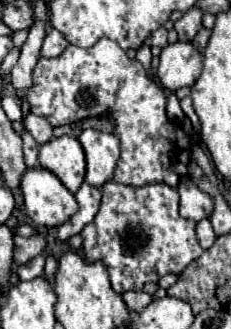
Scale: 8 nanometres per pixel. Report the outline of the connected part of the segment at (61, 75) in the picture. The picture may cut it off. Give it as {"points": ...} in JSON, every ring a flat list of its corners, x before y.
{"points":[[100,39,90,49,82,49,76,45,68,45,60,57,54,59,40,59,34,69,34,85,28,93,18,93,18,97,26,95,30,103,30,111,34,115,46,117,52,125,66,125,86,117,110,117,116,123,116,135,120,137,120,159,114,171,114,181,124,185,148,185,148,183,168,183,172,187,178,185,182,175,186,175,188,161,190,161,190,139,182,131,182,127,174,125,166,115,166,95,160,87,156,87,142,63,136,59,132,61,126,51,118,47,112,39]]}

